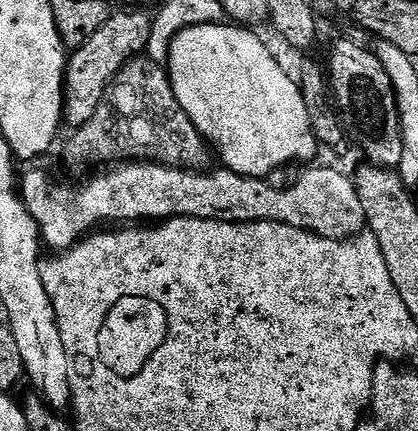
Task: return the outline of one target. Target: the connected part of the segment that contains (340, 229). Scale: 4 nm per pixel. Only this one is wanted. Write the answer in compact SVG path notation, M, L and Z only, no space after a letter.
M128 160L112 165L104 174L95 174L88 182L83 182L80 186L58 186L49 175L43 170L31 170L27 175L22 175L21 178L21 197L23 203L27 205L27 211L33 216L33 220L39 225L39 233L42 241L47 242L52 246L52 251L62 252L70 250L76 242L88 237L96 229L95 226L98 222L115 222L111 224L139 224L144 220L166 220L169 218L204 218L205 220L221 220L222 222L276 222L277 224L285 224L293 228L301 228L302 230L309 231L310 234L316 234L322 238L337 238L346 240L355 237L366 227L367 217L365 216L365 208L361 208L361 196L357 194L357 188L354 181L350 177L347 178L339 170L307 170L299 179L296 180L295 186L291 186L288 190L278 190L275 186L270 186L270 181L267 178L250 178L244 174L238 174L226 168L218 168L219 170L212 169L210 172L202 170L184 170L182 166L163 166L160 162L136 162Z

